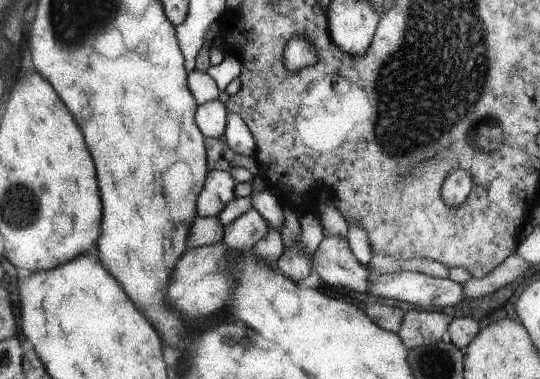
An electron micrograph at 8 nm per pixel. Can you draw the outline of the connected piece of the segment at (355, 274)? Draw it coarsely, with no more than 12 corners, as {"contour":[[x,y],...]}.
{"contour":[[323,233],[311,272],[329,286],[367,293],[367,269],[345,237]]}

